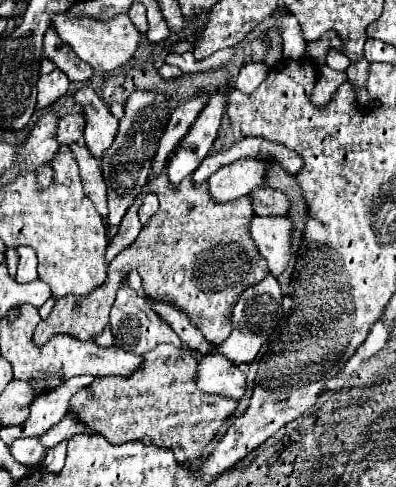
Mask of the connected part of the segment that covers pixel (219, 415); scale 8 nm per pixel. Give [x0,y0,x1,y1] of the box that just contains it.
[70,345,238,463]

